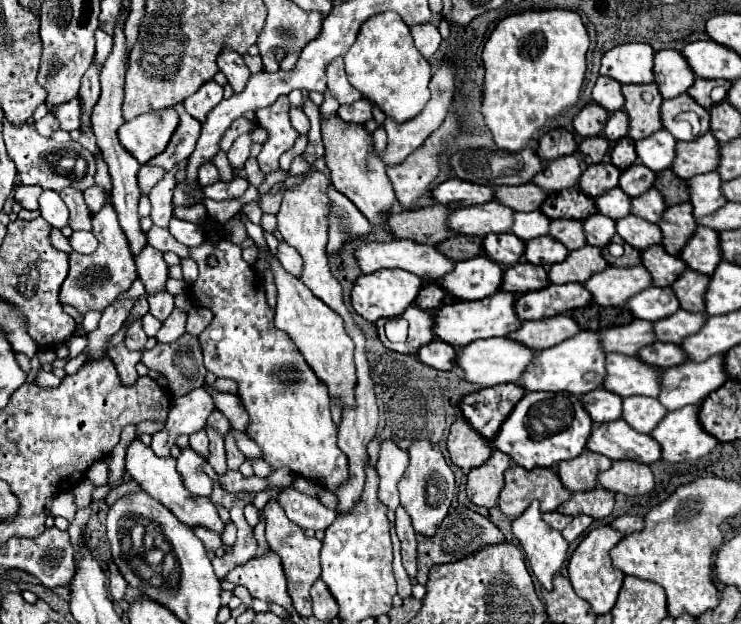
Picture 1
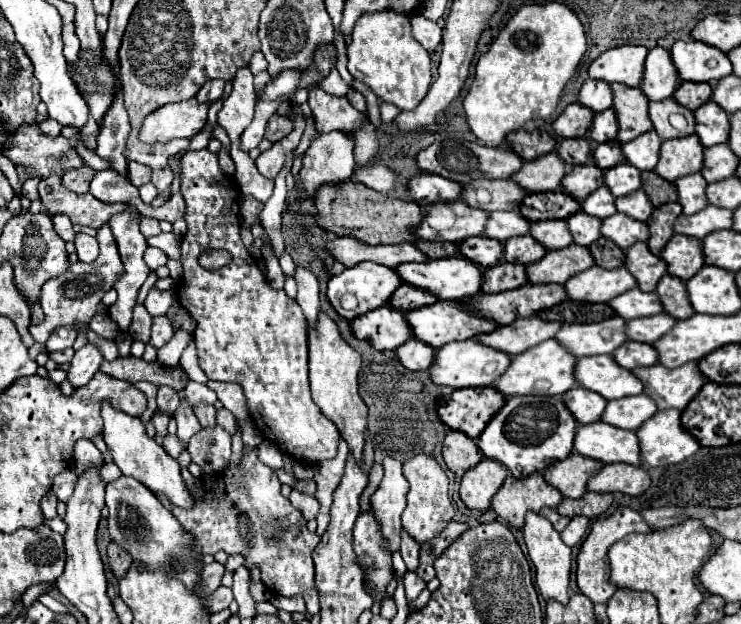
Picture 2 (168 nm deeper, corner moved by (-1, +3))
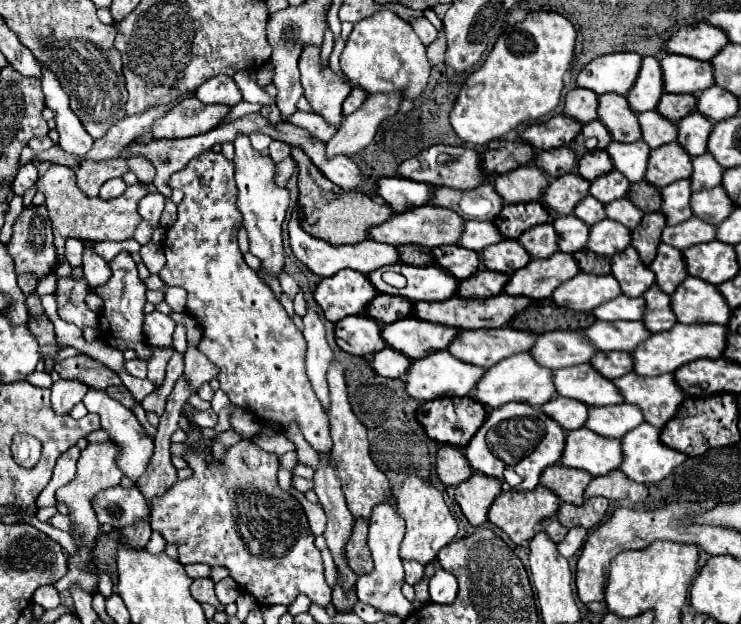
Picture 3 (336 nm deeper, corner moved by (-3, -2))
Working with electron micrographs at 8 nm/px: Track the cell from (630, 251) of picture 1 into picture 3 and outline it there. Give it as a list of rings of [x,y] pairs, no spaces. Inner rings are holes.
[[[580,250],[574,254],[578,266],[582,272],[590,274],[610,274],[610,258],[608,256],[596,256],[594,252]]]

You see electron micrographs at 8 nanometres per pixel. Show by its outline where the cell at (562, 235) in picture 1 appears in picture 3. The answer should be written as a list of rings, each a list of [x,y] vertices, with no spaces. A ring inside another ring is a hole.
[[[538,224],[530,230],[526,230],[518,240],[532,258],[548,258],[560,250],[558,234],[552,228],[552,224]]]

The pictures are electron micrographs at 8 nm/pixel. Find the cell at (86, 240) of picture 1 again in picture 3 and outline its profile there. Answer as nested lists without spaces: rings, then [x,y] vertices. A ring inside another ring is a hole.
[[[90,246],[84,248],[84,258],[82,258],[82,268],[84,268],[84,278],[92,288],[104,284],[110,278],[110,268],[104,258],[100,258]]]

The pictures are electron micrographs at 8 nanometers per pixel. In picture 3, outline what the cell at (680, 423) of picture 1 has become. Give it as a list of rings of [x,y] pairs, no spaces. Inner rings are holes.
[[[644,422],[622,438],[624,462],[620,470],[630,480],[644,484],[658,482],[688,458],[682,452],[676,452],[674,448],[670,450],[662,444],[660,432],[660,428]]]

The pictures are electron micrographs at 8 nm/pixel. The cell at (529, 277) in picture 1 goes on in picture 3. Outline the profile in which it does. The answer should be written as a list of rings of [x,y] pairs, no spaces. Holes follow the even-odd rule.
[[[480,270],[472,274],[470,278],[462,280],[458,288],[458,296],[462,298],[490,298],[500,292],[504,292],[504,286],[508,282],[508,274],[492,272],[492,270]]]

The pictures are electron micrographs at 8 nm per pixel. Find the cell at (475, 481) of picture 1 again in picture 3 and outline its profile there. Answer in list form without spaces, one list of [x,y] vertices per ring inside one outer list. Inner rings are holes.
[[[474,472],[466,482],[456,488],[456,502],[472,526],[480,526],[488,520],[488,510],[494,498],[502,492],[502,480],[492,476],[480,476]]]

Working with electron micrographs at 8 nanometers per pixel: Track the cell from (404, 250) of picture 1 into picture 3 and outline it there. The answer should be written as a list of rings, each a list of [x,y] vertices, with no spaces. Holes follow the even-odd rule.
[[[294,208],[294,212],[292,212],[292,218],[288,222],[288,232],[290,232],[290,246],[292,246],[294,256],[302,264],[306,264],[314,274],[318,274],[322,278],[334,276],[338,270],[344,270],[344,268],[352,268],[352,270],[368,274],[368,272],[374,272],[376,268],[384,268],[384,266],[400,262],[400,256],[396,256],[396,246],[392,246],[392,244],[380,244],[374,240],[366,240],[366,242],[358,242],[358,244],[332,246],[320,238],[310,236],[308,232],[304,232],[300,228],[300,210],[298,208]]]

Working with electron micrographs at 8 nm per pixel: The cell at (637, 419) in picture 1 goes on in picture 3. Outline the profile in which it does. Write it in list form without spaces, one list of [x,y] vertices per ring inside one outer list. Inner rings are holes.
[[[616,404],[604,408],[590,408],[586,428],[606,438],[622,438],[632,428],[644,422],[644,414],[634,404]]]

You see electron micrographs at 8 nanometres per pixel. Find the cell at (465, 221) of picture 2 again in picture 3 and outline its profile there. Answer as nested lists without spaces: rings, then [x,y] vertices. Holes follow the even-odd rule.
[[[420,206],[420,208],[412,208],[410,212],[402,212],[392,216],[388,222],[374,226],[370,230],[370,238],[376,242],[384,242],[384,244],[418,244],[418,246],[426,246],[426,248],[436,248],[436,246],[444,246],[444,244],[456,244],[456,240],[460,240],[460,232],[464,232],[464,220],[460,220],[460,216],[456,216],[456,212],[448,210],[448,208],[436,208],[436,206]],[[436,218],[446,220],[446,224],[442,228],[436,228]]]

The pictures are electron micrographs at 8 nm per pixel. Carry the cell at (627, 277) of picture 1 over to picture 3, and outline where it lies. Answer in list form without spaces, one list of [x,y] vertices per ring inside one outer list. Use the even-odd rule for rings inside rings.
[[[580,272],[562,286],[558,286],[552,294],[552,300],[570,310],[592,312],[600,304],[620,294],[620,284],[616,284],[614,276],[592,276]]]

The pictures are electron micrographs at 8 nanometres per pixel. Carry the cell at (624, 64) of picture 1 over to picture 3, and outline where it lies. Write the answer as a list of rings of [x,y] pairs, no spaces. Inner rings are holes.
[[[636,52],[604,54],[592,60],[578,74],[578,86],[594,90],[596,94],[616,92],[626,96],[628,88],[632,88],[632,84],[636,82],[640,64],[642,64],[642,56]]]

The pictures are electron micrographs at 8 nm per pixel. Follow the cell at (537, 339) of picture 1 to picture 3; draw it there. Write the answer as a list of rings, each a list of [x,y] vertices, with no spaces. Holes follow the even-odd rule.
[[[508,326],[496,330],[464,330],[448,346],[448,352],[462,362],[492,368],[492,364],[532,348],[534,342],[536,334]]]

